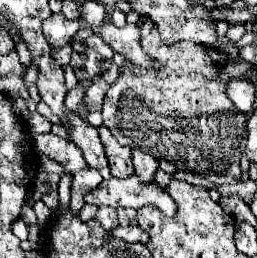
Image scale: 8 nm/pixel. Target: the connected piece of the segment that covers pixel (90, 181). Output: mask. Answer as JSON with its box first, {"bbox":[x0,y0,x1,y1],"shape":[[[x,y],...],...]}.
{"bbox":[70,169,102,215],"shape":[[[84,169],[84,171],[78,171],[78,173],[74,173],[74,181],[72,181],[72,201],[70,201],[70,211],[74,211],[74,215],[78,215],[80,213],[80,209],[82,209],[82,199],[84,199],[84,195],[90,191],[90,189],[94,189],[94,187],[98,187],[102,183],[102,175],[98,173],[98,171],[94,171],[94,169]]]}

